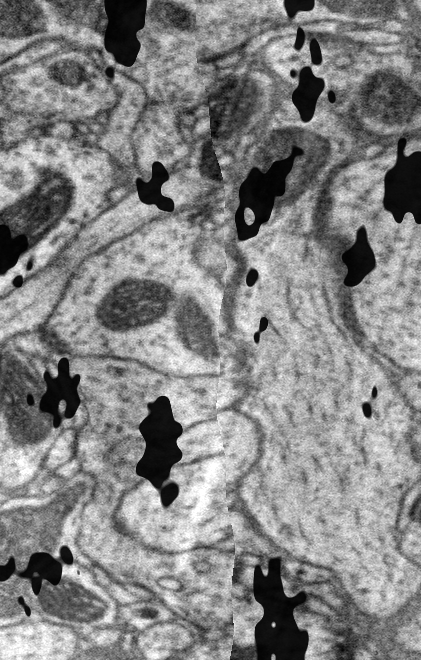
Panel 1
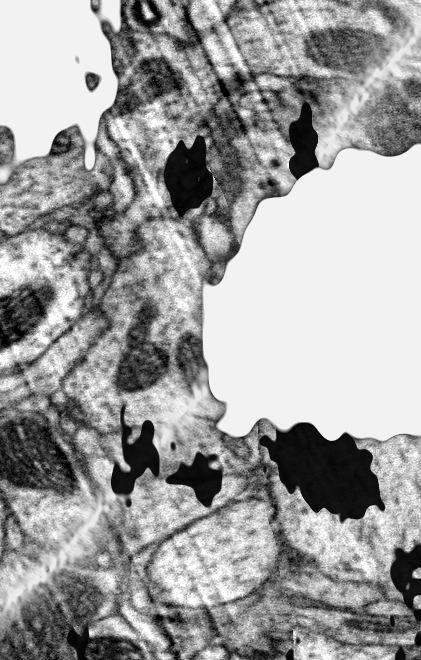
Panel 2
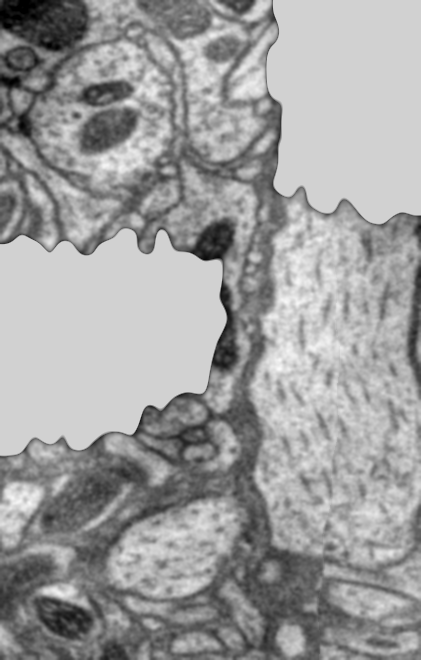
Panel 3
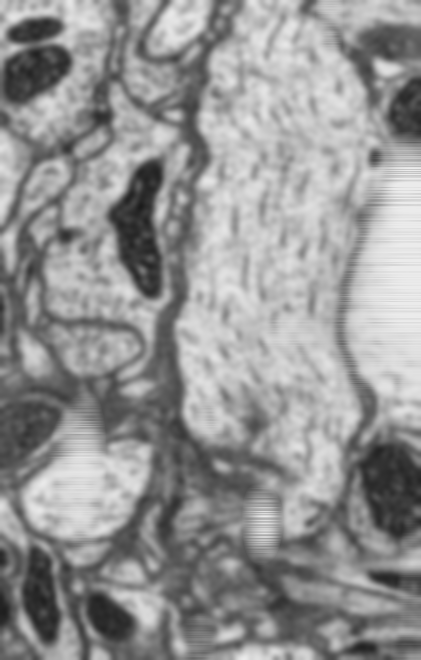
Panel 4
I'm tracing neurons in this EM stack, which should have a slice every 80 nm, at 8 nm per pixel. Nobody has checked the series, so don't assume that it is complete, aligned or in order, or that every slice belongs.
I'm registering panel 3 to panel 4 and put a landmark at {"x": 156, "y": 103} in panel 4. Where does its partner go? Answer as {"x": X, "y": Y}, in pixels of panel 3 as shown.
{"x": 221, "y": 163}

